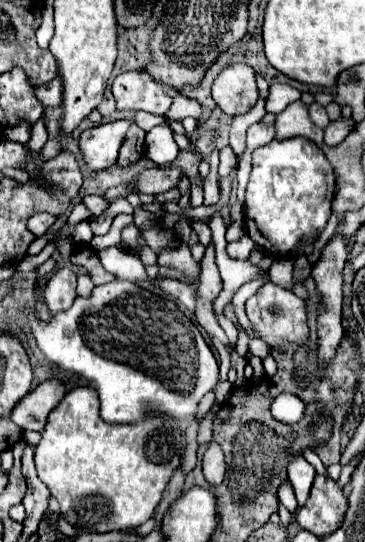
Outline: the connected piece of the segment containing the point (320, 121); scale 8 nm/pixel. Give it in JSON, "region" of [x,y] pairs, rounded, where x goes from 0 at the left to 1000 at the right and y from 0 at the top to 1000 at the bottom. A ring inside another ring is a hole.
{"region":[[[866,188],[849,192],[849,218],[855,218],[855,225],[860,225],[866,232],[877,232],[877,236],[893,236],[893,232],[904,229],[904,218],[899,218],[888,196],[877,196],[877,192],[866,192]]]}

